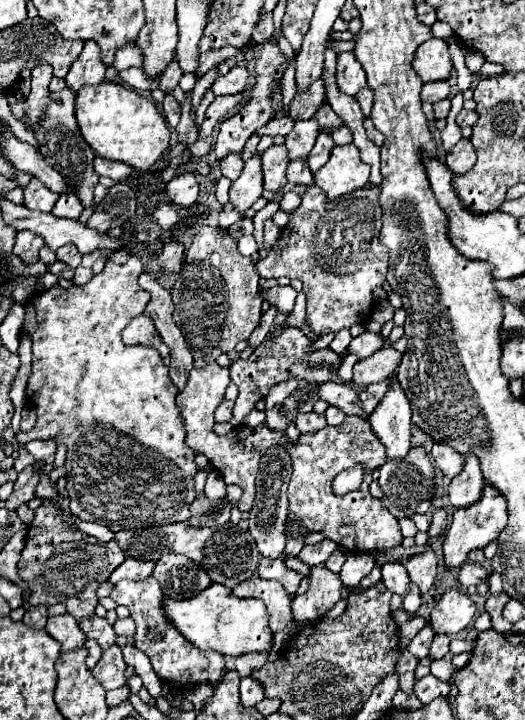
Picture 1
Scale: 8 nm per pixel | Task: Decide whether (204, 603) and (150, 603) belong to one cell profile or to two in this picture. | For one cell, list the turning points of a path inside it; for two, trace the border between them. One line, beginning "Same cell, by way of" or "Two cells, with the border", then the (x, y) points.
Two cells, with the border (165, 597), (164, 600), (161, 600), (161, 612), (164, 612), (167, 622), (172, 623), (180, 632), (180, 635), (191, 643)

